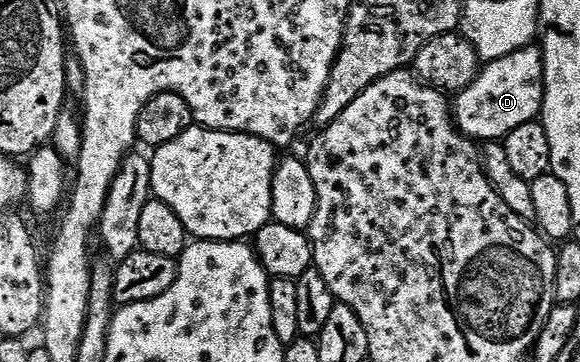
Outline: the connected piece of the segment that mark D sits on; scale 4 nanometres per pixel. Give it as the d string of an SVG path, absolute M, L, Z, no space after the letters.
M529 45L522 51L515 51L506 57L487 60L481 66L476 79L466 90L454 99L454 122L463 135L473 141L502 141L518 125L535 123L540 118L544 104L544 53L539 46Z

